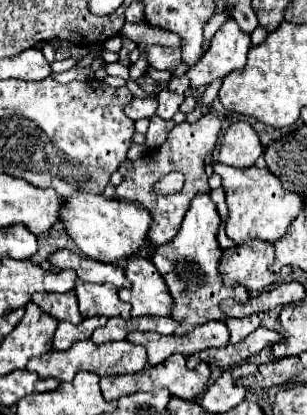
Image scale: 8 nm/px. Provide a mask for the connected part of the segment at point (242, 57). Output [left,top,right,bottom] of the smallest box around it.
[186,21,250,89]

